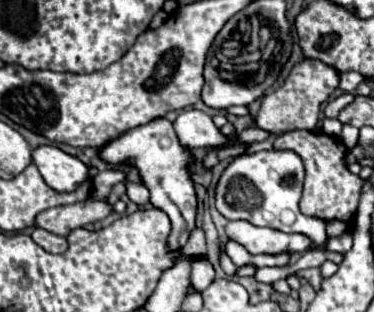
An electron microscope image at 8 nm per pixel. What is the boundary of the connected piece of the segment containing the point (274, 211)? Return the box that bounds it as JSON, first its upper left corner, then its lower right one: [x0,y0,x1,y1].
[216,150,328,246]

